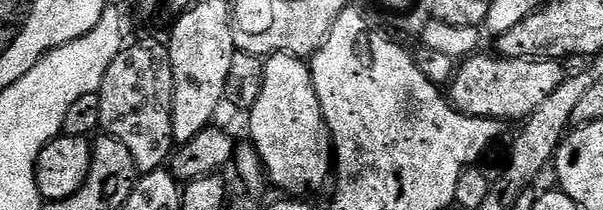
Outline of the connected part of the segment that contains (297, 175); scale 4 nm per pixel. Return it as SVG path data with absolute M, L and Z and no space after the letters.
M269 54L264 58L266 64L266 84L262 88L262 96L258 96L258 104L247 115L248 134L251 145L260 153L260 163L269 183L281 186L284 190L304 190L307 186L320 186L329 181L334 170L334 151L332 136L324 123L324 113L318 100L318 92L314 92L314 80L309 63L295 54Z

